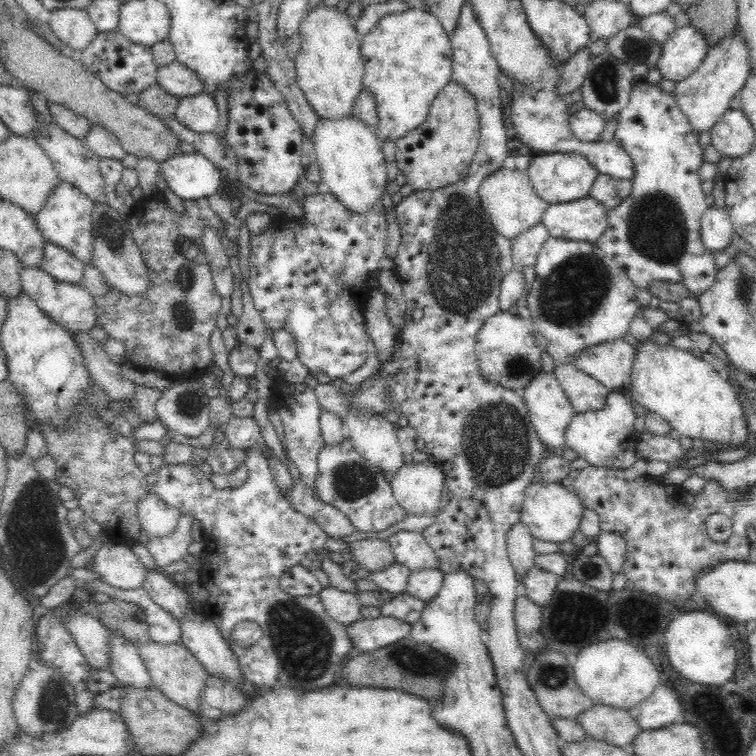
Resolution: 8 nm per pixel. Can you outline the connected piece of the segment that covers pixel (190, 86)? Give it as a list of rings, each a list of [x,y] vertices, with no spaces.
[[[174,60],[170,64],[159,66],[157,84],[172,96],[181,98],[204,92],[205,82],[192,68]]]

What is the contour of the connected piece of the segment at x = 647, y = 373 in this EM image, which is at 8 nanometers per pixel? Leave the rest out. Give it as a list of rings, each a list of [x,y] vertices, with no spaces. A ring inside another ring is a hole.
[[[654,336],[638,341],[628,382],[629,396],[648,412],[659,414],[682,437],[701,438],[714,444],[742,446],[747,430],[742,405],[727,379],[702,357],[671,343],[659,344]]]

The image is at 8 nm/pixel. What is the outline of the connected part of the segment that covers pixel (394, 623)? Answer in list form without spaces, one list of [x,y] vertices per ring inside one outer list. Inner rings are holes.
[[[380,615],[377,618],[360,618],[346,625],[346,630],[353,646],[365,653],[408,637],[412,627],[412,623]]]

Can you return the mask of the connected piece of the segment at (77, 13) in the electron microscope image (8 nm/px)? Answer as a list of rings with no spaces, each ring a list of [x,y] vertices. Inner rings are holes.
[[[65,6],[49,10],[50,30],[62,41],[74,48],[77,55],[96,36],[98,29],[85,9]]]

